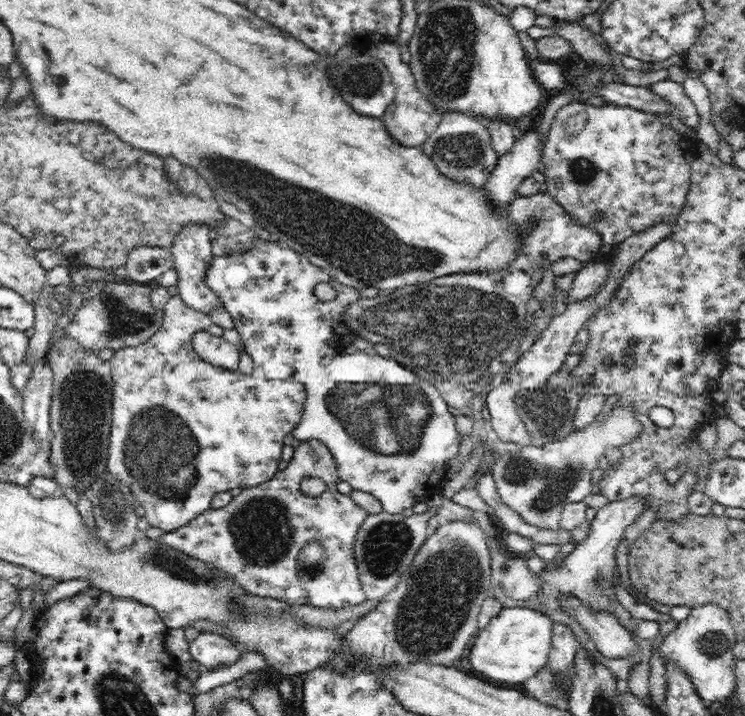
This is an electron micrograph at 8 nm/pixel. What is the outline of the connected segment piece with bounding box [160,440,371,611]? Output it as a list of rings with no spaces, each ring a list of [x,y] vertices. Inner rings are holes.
[[[316,440],[302,441],[288,467],[283,472],[278,472],[272,481],[243,489],[228,506],[206,510],[188,525],[164,533],[160,539],[190,556],[223,568],[232,578],[242,583],[252,596],[276,599],[291,607],[312,606],[324,611],[351,611],[352,607],[362,606],[367,600],[355,557],[355,542],[357,532],[365,526],[371,515],[368,510],[358,505],[350,494],[339,492],[337,483],[337,467],[331,453]],[[306,478],[319,478],[326,483],[327,490],[320,496],[304,494],[302,481]],[[311,542],[318,542],[324,550],[322,574],[310,574],[310,578],[306,578],[306,573],[300,570],[298,559],[304,547]]]

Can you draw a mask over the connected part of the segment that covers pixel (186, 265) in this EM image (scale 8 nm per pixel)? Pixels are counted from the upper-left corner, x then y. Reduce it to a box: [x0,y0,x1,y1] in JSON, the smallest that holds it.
[173,225,225,314]

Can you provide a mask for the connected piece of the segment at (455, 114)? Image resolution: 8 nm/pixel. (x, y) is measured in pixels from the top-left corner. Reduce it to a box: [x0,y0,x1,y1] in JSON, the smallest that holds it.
[422,110,500,186]

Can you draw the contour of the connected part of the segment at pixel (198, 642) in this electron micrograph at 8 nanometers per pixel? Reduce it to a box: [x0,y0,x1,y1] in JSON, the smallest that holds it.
[189,631,244,670]

